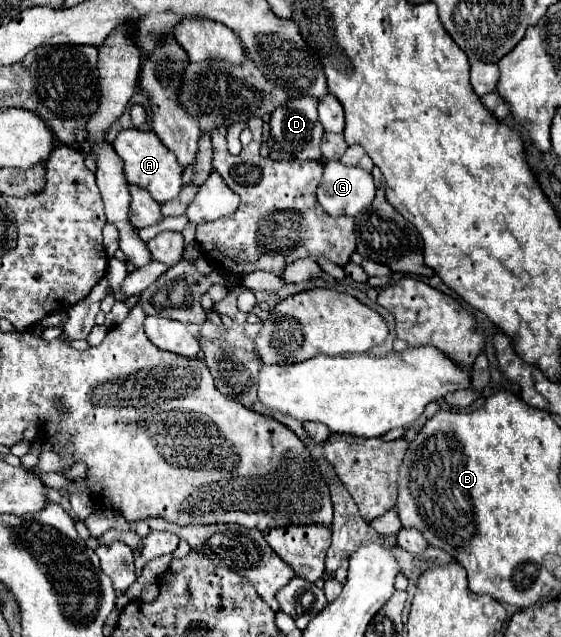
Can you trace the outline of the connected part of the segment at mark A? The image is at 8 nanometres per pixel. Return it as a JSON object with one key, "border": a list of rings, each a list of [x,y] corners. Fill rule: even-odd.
{"border":[[[124,129],[118,133],[112,147],[118,153],[118,157],[124,161],[124,175],[128,183],[148,189],[158,203],[166,203],[178,197],[182,189],[182,165],[178,163],[176,155],[170,149],[166,149],[162,141],[158,141],[158,137],[152,131]]]}

